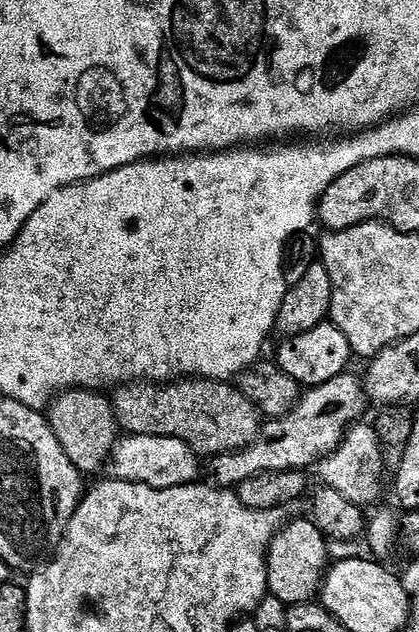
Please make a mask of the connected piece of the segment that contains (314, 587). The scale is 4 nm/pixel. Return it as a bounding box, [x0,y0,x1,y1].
[267,517,331,607]

